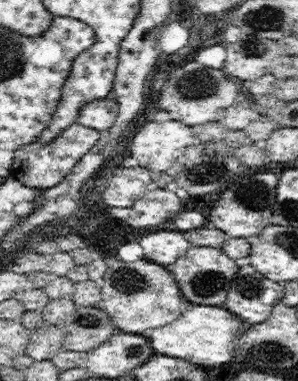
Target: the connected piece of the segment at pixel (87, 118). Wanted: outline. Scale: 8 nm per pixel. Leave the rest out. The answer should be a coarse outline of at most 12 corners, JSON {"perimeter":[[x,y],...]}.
{"perimeter":[[93,99],[76,122],[102,132],[114,125],[116,100]]}

